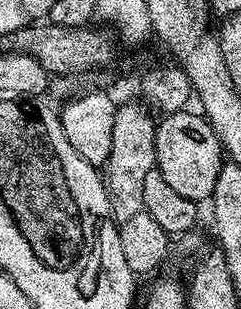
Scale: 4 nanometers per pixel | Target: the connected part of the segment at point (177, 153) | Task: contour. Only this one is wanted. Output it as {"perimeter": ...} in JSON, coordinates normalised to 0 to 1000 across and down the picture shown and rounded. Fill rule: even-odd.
{"perimeter":[[[801,353],[739,356],[726,369],[693,369],[647,405],[647,547],[697,583],[697,595],[726,621],[747,621],[780,647],[834,657],[838,641],[867,644],[896,608],[896,583],[921,553],[929,489],[921,460],[896,427],[834,366]]]}

